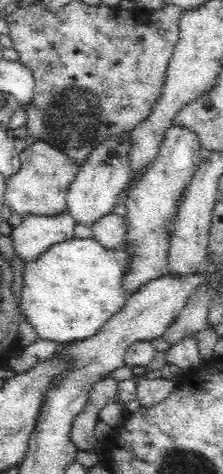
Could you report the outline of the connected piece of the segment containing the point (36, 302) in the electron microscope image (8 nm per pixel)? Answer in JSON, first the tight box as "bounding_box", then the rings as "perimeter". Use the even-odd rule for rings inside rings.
{"bounding_box":[18,238,125,346],"perimeter":[[[74,238],[23,260],[18,313],[42,340],[64,346],[90,338],[125,305],[118,285],[124,274],[124,248],[105,250],[96,240]]]}

